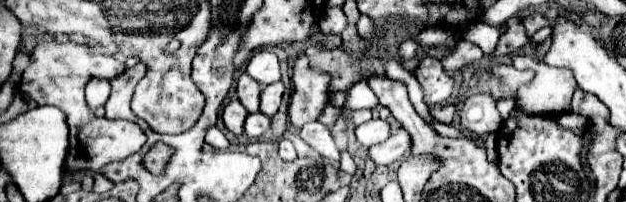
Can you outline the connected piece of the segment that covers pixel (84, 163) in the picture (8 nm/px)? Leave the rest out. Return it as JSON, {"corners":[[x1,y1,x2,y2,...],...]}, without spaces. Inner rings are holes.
{"corners":[[50,41,46,45,38,45,32,55,30,63,22,73,20,91,28,93,36,103,50,103,58,107,66,115,66,123,70,129,70,153,64,161,64,175,62,181,68,183,74,173,78,171,92,171,102,173,104,167,112,161,122,161,134,155,144,143,146,135,142,129,130,121,110,121,96,117,84,97,84,87,90,77,112,79,126,69,122,61,112,55,92,55,84,45,76,43,58,43]]}

